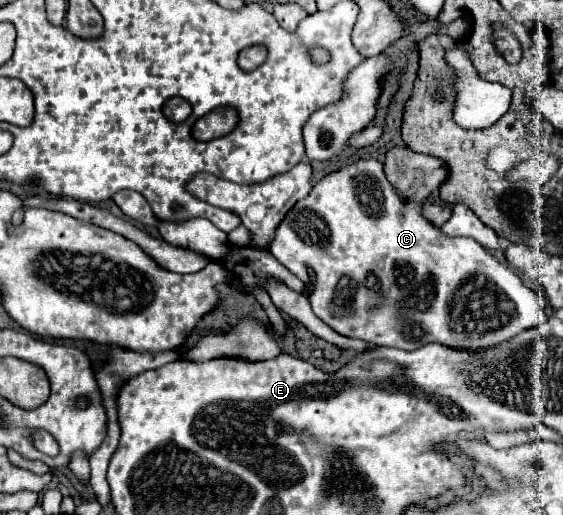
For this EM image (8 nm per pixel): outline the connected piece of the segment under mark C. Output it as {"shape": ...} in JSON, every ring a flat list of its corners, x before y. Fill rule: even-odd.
{"shape":[[359,159,351,165,341,167,335,173,325,175,319,183,315,183,313,191,301,199,297,205,293,205,293,209,289,209,289,213,285,215,285,219,281,221,281,225,277,227,277,233,273,235,273,241,269,241,269,251,289,269,293,271,299,279,305,279,307,285,311,285,311,293,309,293,309,301,311,301,311,309,313,313,327,323,333,331,337,331,339,335,345,337,353,337,353,339,363,339,367,343,373,345,389,345,389,347,399,347,399,349,417,349,425,343,431,341,439,341,445,343,449,347,463,347,463,349,485,349,491,345,497,345,509,337,513,337,515,333,519,333,521,329,531,329,531,327,539,327,545,321,545,309,543,309,543,301,529,289,523,285,523,281,505,265,501,265,487,249,483,249,475,239,471,237,451,237,445,235,441,231,441,227,433,225,427,217,423,217,421,213,421,203,409,201,405,197,401,197,399,191,395,191,395,187,387,181,385,173,383,173,383,163,377,159],[309,271,315,273,315,279,311,279],[467,281,467,293,459,293,461,285]]}

